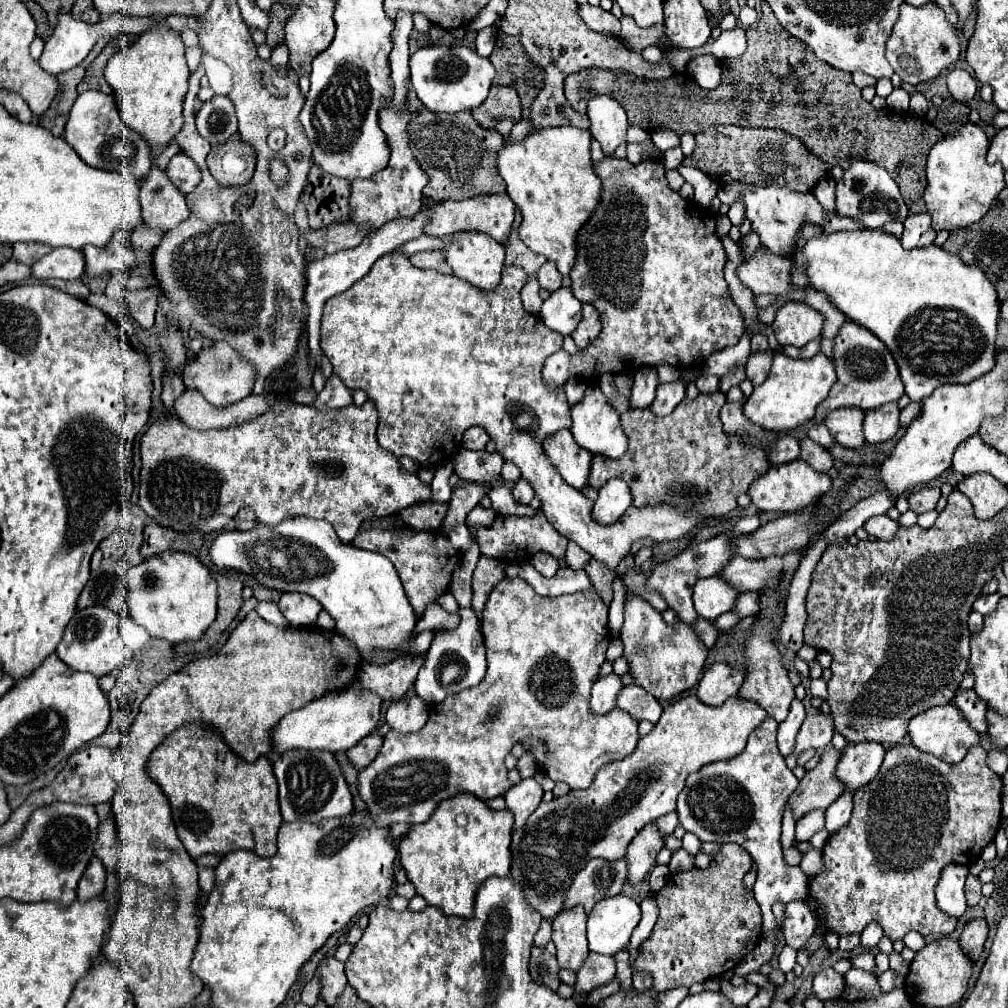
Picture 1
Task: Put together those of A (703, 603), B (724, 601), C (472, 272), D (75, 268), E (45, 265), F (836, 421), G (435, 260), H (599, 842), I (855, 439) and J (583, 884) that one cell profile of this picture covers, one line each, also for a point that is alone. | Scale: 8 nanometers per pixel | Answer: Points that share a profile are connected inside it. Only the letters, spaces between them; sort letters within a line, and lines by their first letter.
A B
C
D E
F I
G
H
J

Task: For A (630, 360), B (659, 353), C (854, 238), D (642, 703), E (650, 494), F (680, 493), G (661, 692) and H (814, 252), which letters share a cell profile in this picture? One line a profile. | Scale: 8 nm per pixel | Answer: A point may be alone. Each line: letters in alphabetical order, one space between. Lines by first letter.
A B
C H
D
E F
G

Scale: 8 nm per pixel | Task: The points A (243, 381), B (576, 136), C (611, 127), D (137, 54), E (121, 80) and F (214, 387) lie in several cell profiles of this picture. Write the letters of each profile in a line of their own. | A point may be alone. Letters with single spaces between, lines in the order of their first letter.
A F
B
C
D E

